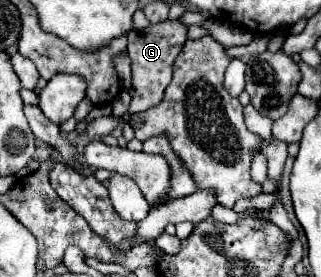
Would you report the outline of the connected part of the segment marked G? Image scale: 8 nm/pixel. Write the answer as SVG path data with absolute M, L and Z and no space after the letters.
M165 20L153 26L147 26L143 30L133 30L127 34L129 44L127 44L127 54L131 58L131 68L133 68L133 100L129 106L129 114L135 112L143 112L155 104L159 104L159 100L163 98L163 92L167 88L167 84L171 82L171 66L175 56L181 52L185 40L187 40L187 28L175 20Z

